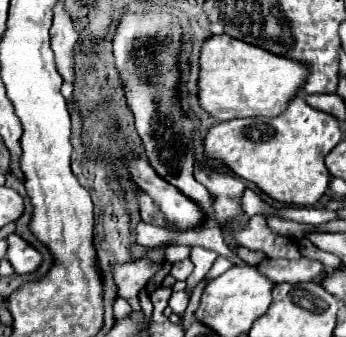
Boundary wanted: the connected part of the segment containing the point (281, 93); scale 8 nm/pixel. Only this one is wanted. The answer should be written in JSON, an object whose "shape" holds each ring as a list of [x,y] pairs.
{"shape":[[[228,34],[212,36],[200,48],[200,74],[198,74],[198,104],[214,118],[226,122],[248,116],[278,116],[286,110],[290,98],[302,88],[308,76],[308,66],[274,56],[258,46],[236,40]]]}

